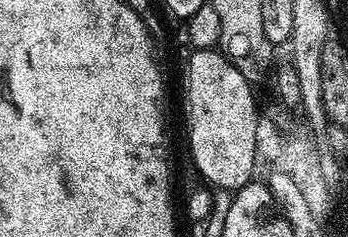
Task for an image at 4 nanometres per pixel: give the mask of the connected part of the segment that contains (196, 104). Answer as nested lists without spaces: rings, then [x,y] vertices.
[[[208,48],[191,51],[190,54],[184,81],[191,86],[189,100],[194,116],[194,151],[198,164],[202,166],[202,180],[215,184],[215,189],[233,194],[256,176],[254,163],[257,160],[256,134],[260,110],[254,101],[255,89],[221,51]]]

